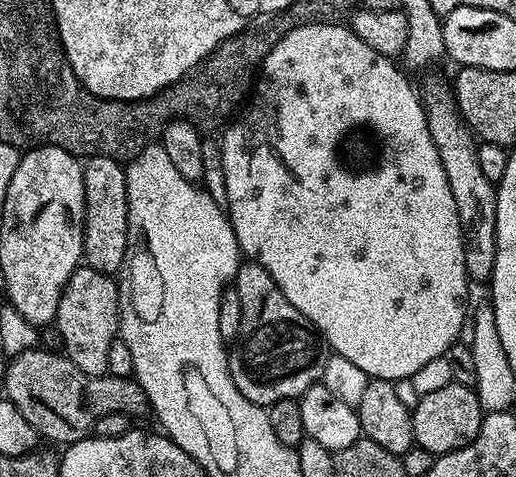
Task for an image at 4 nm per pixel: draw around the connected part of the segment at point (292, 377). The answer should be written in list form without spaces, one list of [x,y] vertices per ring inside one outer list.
[[[246,260],[237,266],[235,288],[239,291],[239,303],[243,307],[243,319],[237,332],[237,340],[228,350],[229,370],[235,387],[247,399],[262,407],[271,406],[279,399],[300,398],[302,393],[307,392],[311,386],[324,378],[321,376],[325,373],[327,346],[321,334],[302,313],[295,311],[295,307],[287,303],[275,279],[271,279],[271,275],[267,275],[267,271],[254,261]]]

